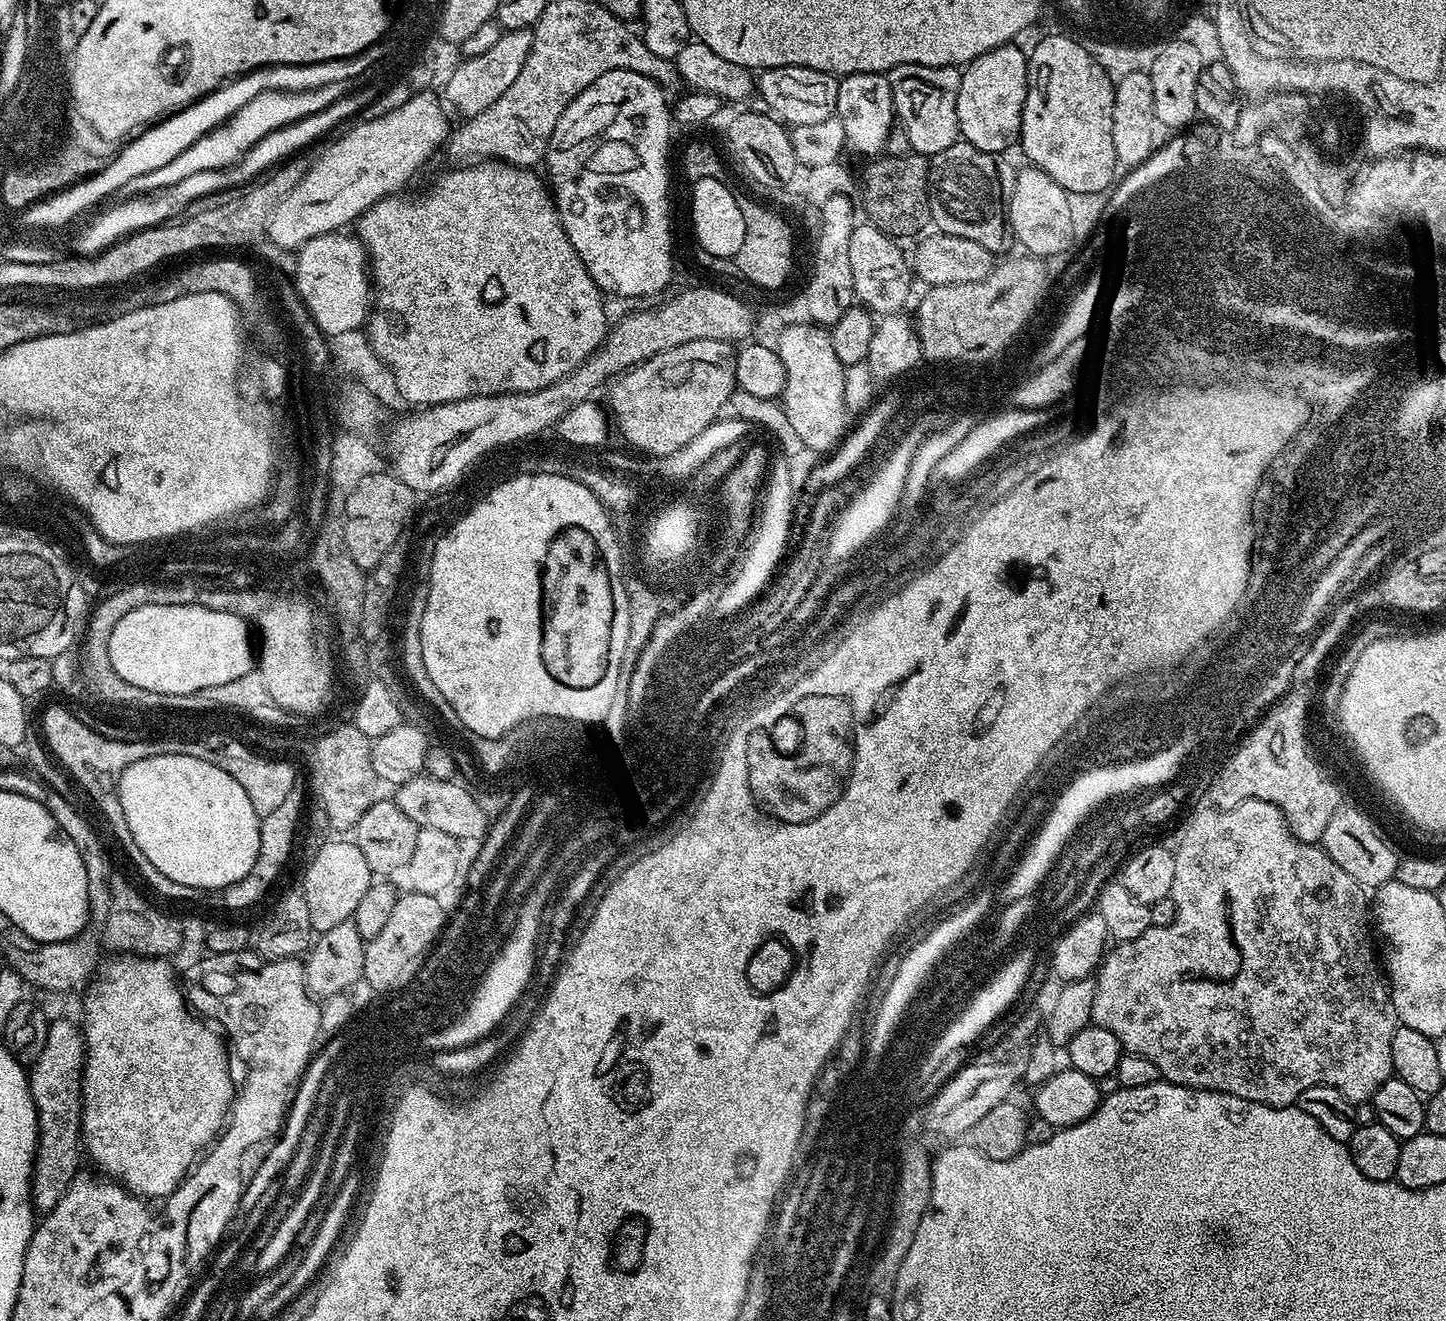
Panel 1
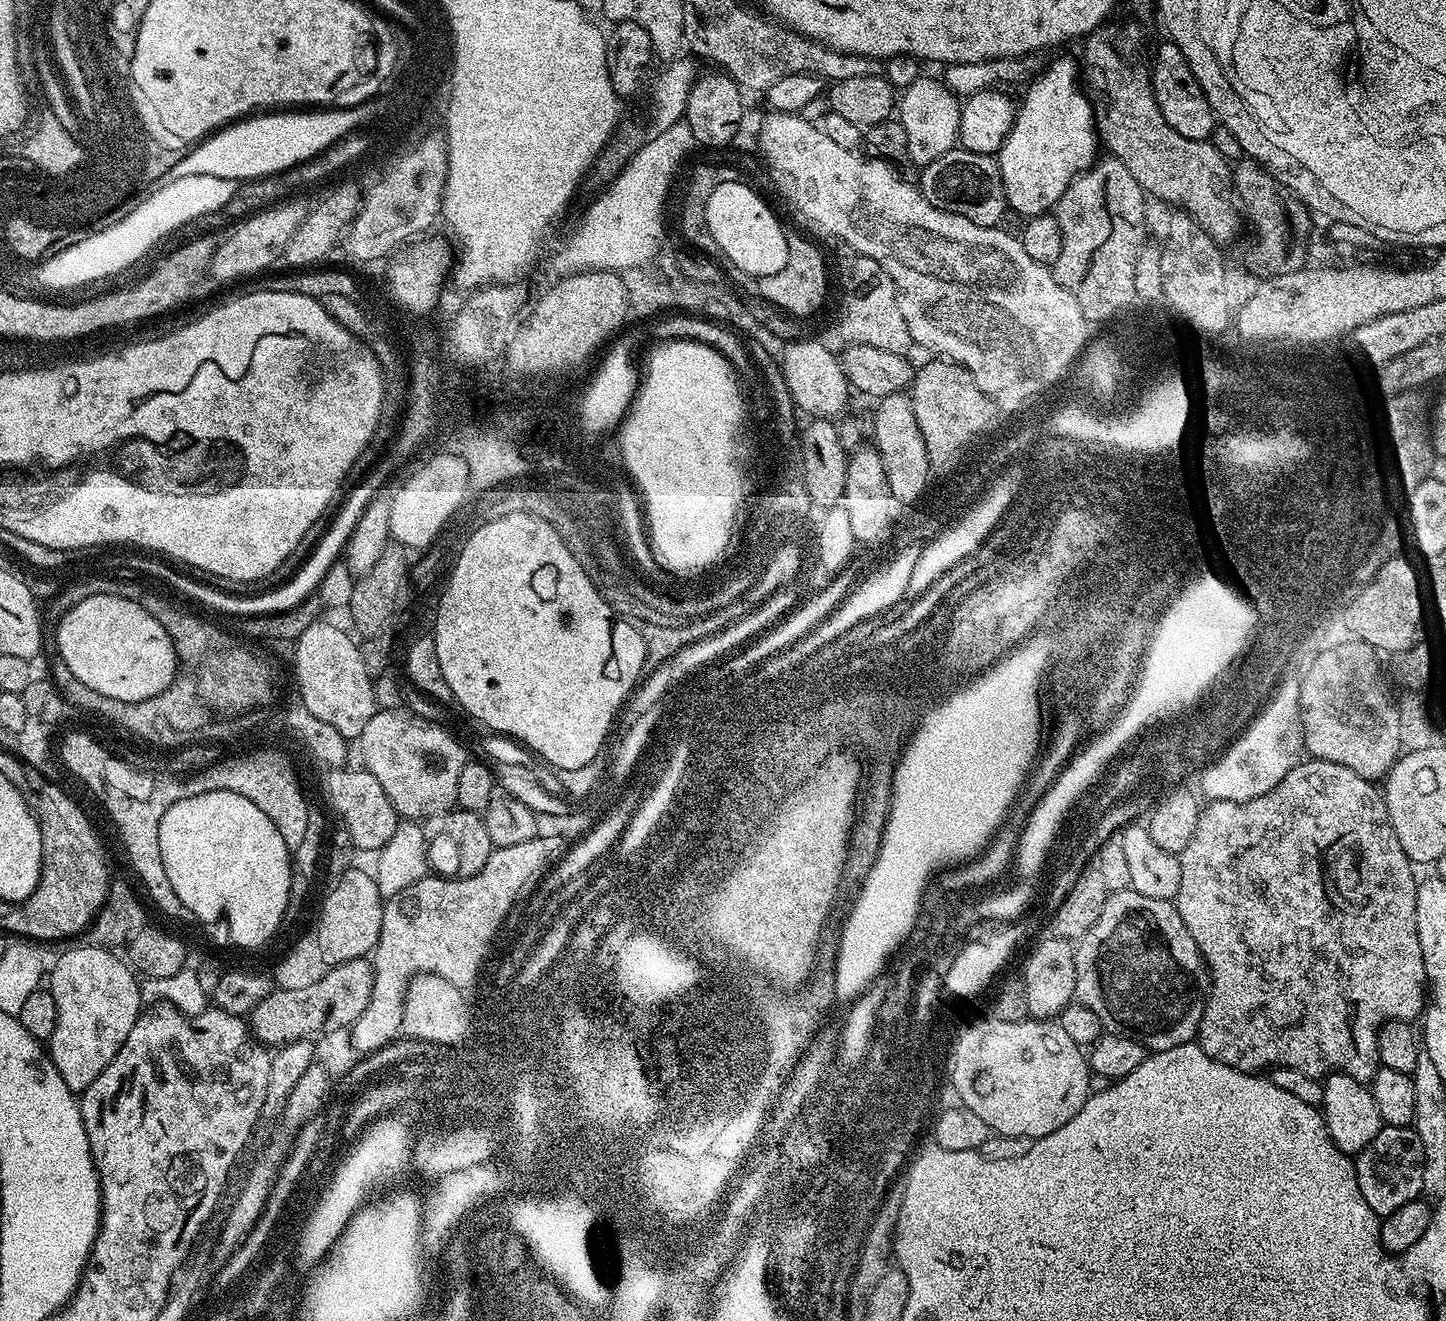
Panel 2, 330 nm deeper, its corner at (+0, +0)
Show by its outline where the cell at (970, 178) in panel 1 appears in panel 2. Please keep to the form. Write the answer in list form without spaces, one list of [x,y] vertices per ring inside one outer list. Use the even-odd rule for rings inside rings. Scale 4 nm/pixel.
[[[953,150],[947,156],[923,165],[921,172],[924,173],[918,179],[918,187],[930,206],[958,214],[962,218],[970,218],[970,222],[978,226],[994,228],[1001,223],[1000,219],[1008,208],[1008,199],[995,155],[979,156],[976,152]]]

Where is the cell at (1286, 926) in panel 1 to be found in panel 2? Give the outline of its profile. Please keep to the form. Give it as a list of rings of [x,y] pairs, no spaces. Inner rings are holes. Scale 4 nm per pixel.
[[[1316,764],[1292,772],[1292,777],[1286,777],[1269,796],[1242,802],[1214,800],[1207,808],[1180,860],[1178,891],[1174,897],[1176,909],[1184,925],[1192,932],[1206,968],[1212,971],[1212,990],[1203,1005],[1198,1029],[1200,1047],[1214,1059],[1244,1072],[1256,1074],[1264,1067],[1279,1066],[1302,1070],[1302,1074],[1317,1078],[1345,1072],[1355,1080],[1371,1082],[1377,1068],[1381,1067],[1376,1041],[1380,1027],[1387,1020],[1415,1021],[1415,1016],[1417,1019],[1426,1006],[1422,946],[1416,929],[1418,879],[1412,873],[1413,863],[1403,853],[1394,830],[1388,824],[1381,789],[1362,774],[1353,775],[1331,764]]]

